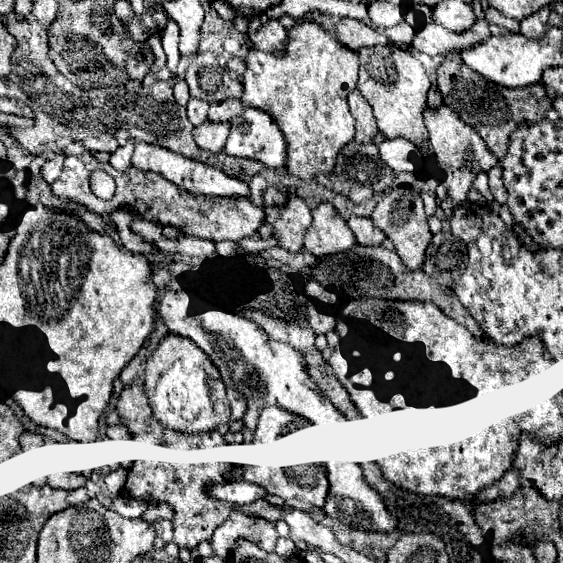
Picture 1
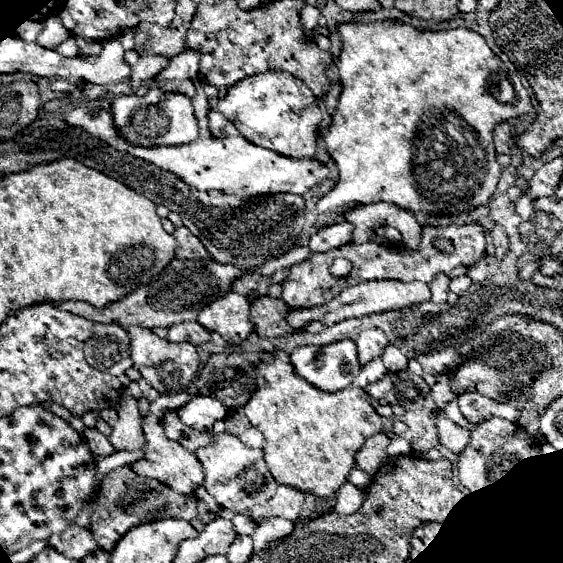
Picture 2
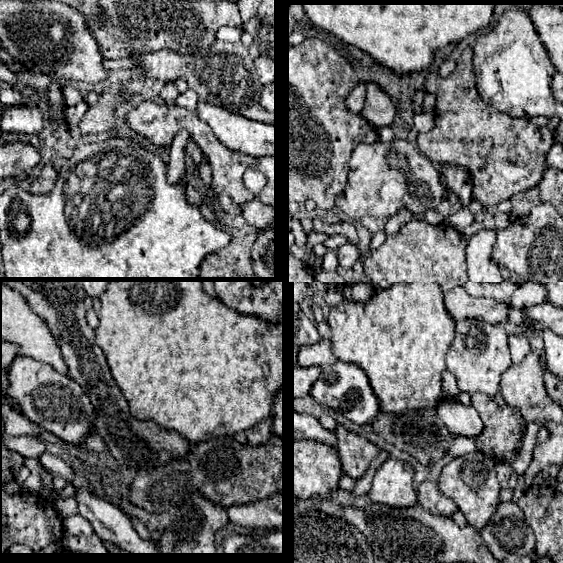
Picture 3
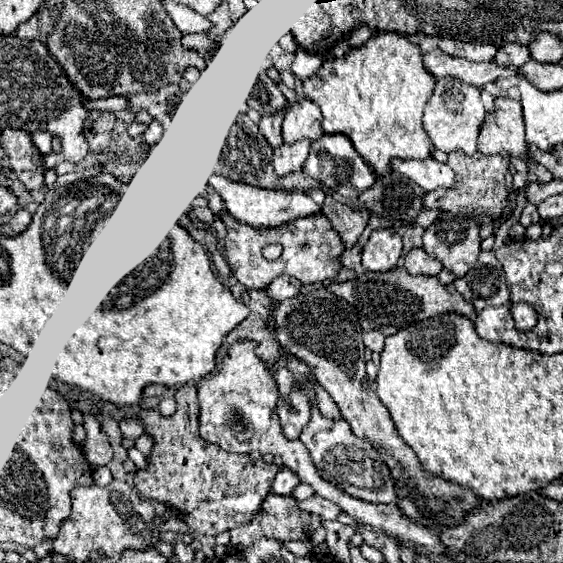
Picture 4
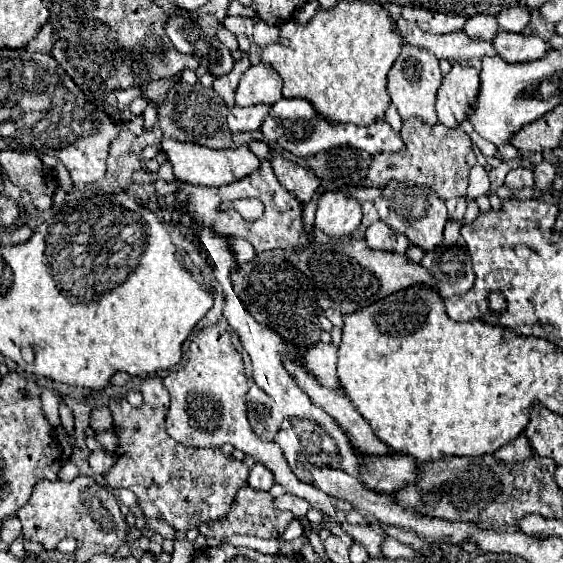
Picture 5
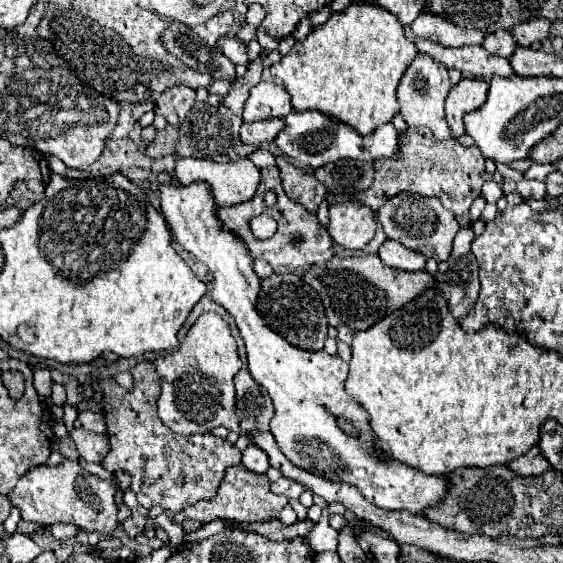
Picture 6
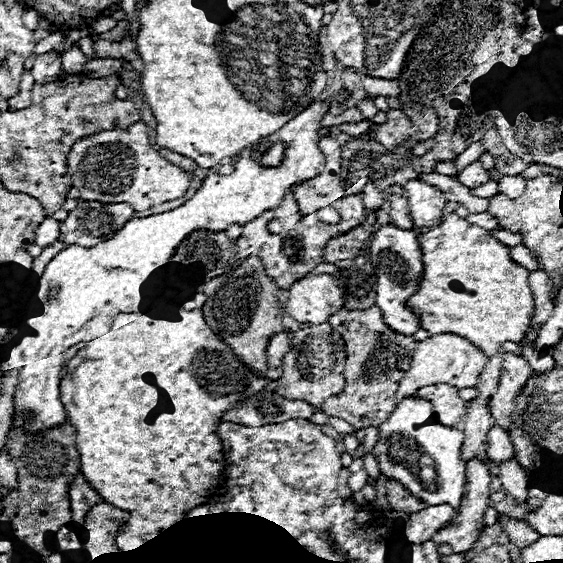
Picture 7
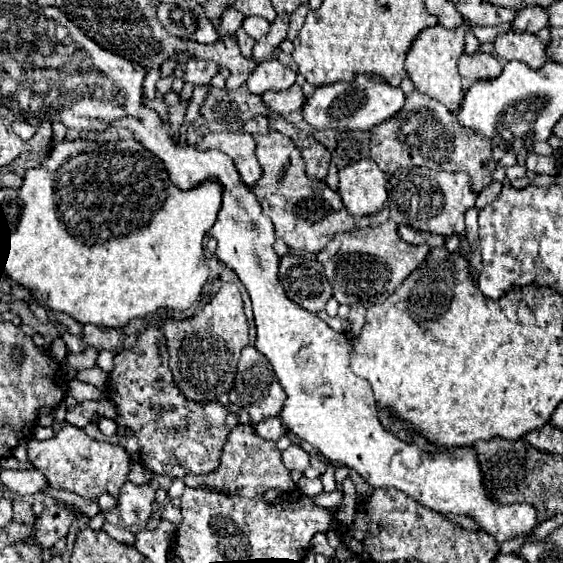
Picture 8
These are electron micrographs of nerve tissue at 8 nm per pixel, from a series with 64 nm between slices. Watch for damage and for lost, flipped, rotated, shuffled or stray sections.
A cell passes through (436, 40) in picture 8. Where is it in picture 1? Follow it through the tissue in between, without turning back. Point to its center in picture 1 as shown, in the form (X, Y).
(393, 81)

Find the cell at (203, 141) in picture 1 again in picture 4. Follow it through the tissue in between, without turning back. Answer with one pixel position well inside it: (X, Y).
(286, 159)

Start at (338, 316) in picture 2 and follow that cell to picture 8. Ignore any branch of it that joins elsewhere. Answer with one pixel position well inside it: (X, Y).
(240, 146)

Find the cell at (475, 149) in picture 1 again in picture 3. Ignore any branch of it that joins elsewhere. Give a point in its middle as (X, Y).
(523, 385)

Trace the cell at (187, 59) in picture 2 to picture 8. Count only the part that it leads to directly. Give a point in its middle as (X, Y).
(273, 429)

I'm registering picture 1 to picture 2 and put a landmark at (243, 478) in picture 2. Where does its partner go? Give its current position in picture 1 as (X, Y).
(388, 75)

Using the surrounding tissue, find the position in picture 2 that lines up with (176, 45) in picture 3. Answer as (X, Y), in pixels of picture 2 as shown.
(479, 328)

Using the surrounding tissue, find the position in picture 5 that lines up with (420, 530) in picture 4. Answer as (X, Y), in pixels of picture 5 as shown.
(364, 495)

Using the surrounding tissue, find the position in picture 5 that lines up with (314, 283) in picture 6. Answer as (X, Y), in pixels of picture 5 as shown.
(305, 268)

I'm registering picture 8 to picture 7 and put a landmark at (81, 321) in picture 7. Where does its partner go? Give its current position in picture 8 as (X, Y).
(354, 405)

